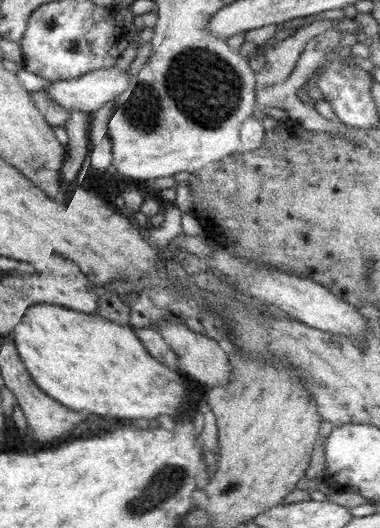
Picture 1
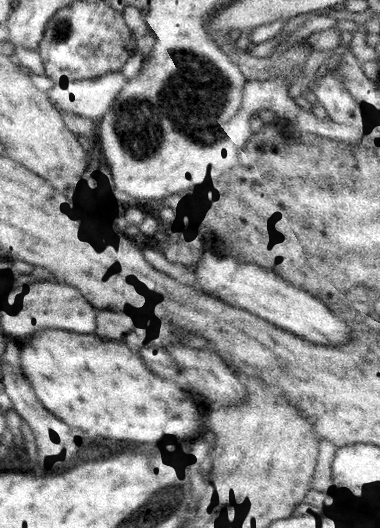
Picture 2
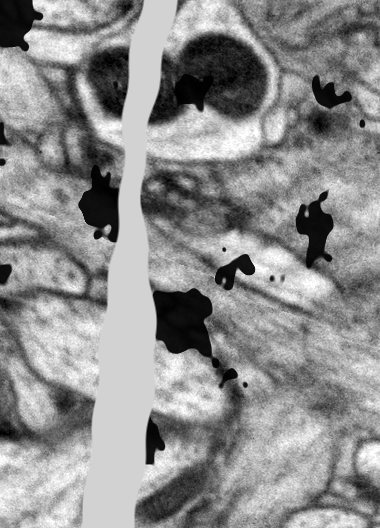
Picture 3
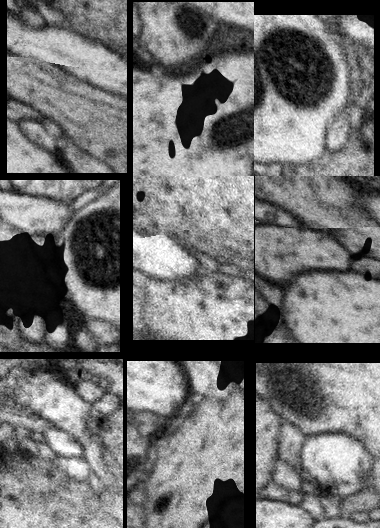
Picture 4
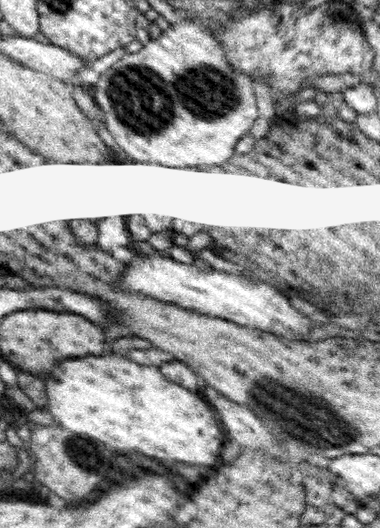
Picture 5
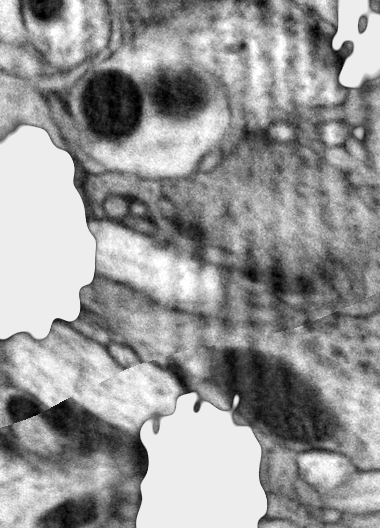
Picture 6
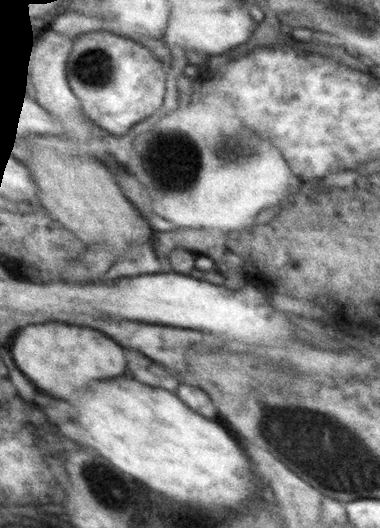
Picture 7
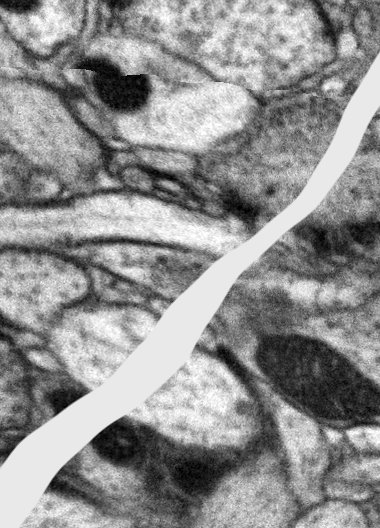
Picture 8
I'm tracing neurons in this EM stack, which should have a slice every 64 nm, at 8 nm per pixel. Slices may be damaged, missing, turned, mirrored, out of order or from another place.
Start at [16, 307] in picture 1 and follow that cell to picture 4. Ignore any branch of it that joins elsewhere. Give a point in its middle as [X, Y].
[277, 252]

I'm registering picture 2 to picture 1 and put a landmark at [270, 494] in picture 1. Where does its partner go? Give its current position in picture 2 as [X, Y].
[274, 507]

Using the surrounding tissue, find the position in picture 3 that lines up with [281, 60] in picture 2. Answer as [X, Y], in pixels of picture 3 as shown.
[316, 52]

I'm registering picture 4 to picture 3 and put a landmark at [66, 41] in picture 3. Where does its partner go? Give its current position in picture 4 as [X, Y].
[54, 208]

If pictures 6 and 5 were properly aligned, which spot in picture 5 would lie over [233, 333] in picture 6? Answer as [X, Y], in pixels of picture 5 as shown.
[288, 349]

